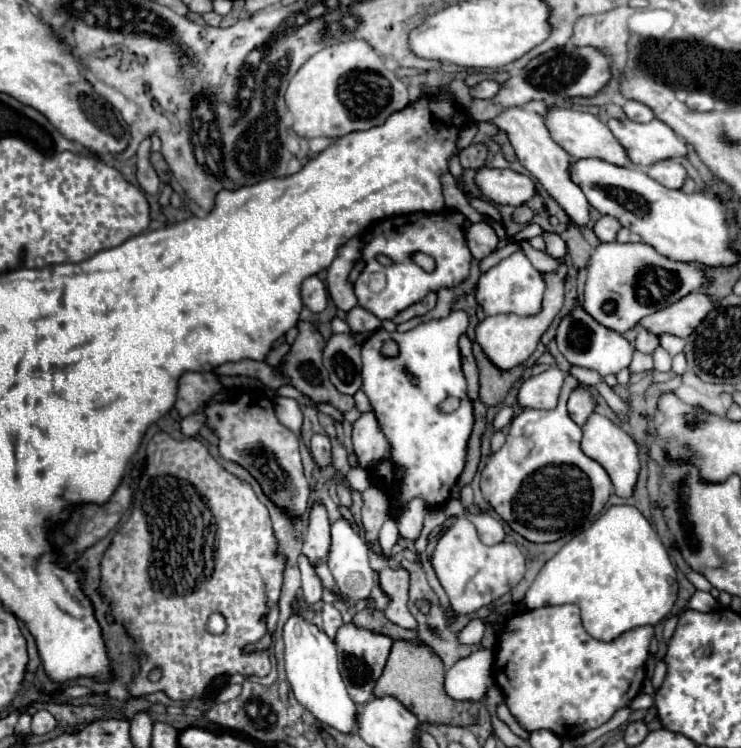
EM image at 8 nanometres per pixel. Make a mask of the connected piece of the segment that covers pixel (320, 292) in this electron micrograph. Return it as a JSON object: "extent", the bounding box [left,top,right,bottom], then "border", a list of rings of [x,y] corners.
{"extent":[301,276,327,312],"border":[[[309,276],[301,284],[301,300],[311,312],[321,312],[327,302],[325,302],[325,284],[317,276]]]}

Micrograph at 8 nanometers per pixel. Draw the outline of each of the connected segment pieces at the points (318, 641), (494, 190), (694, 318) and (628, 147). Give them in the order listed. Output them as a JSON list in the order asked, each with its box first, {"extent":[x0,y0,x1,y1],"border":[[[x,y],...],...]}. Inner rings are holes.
[{"extent":[283,600,357,732],"border":[[[301,600],[291,602],[291,616],[285,622],[283,640],[285,640],[285,670],[287,680],[293,688],[295,698],[323,724],[333,726],[341,732],[351,732],[357,716],[357,706],[349,698],[345,684],[341,680],[339,668],[337,668],[337,650],[335,642],[315,624],[307,622],[301,614]]]},{"extent":[477,168,537,206],"border":[[[483,168],[477,172],[477,184],[483,190],[483,196],[497,204],[521,206],[537,194],[533,178],[519,174],[515,170],[491,170]]]},{"extent":[641,292,713,338],"border":[[[691,292],[677,300],[675,304],[657,310],[649,318],[641,320],[641,326],[645,326],[653,334],[675,334],[681,338],[687,338],[701,320],[713,310],[713,300],[705,292]]]},{"extent":[607,118,689,168],"border":[[[657,118],[647,124],[637,124],[631,120],[609,120],[607,126],[629,154],[629,160],[643,168],[659,160],[685,158],[689,152],[687,142]]]}]

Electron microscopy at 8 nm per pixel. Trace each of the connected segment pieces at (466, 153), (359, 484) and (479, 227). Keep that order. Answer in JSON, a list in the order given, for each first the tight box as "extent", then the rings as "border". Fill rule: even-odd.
[{"extent":[459,144,487,168],"border":[[[471,144],[459,154],[463,168],[481,168],[485,158],[487,158],[487,148],[483,144]]]},{"extent":[347,468,373,492],"border":[[[351,468],[349,474],[347,474],[347,484],[357,490],[357,492],[363,492],[367,490],[373,482],[371,482],[371,474],[365,470],[365,468]]]},{"extent":[467,218,497,252],"border":[[[489,218],[469,226],[467,242],[471,252],[491,252],[491,246],[497,246],[497,236],[495,236],[495,230],[491,228]]]}]

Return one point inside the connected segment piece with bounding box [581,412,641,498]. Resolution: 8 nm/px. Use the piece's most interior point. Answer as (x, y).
(604, 441)

